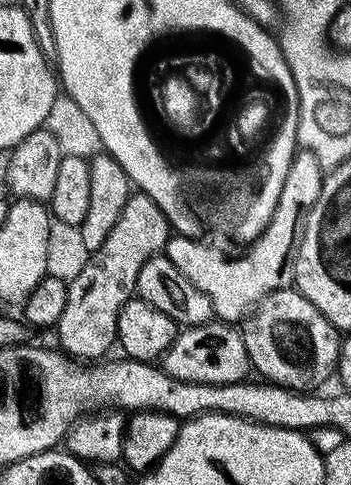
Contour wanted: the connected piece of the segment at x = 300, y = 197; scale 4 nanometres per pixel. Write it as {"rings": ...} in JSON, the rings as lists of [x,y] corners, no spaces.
{"rings":[[[299,149],[294,155],[275,214],[257,239],[249,243],[239,254],[225,254],[208,240],[189,236],[172,236],[166,241],[164,251],[168,260],[212,300],[214,318],[238,324],[253,310],[254,305],[274,290],[287,289],[294,281],[294,255],[300,237],[300,224],[305,223],[310,209],[320,196],[324,171],[312,152]]]}

